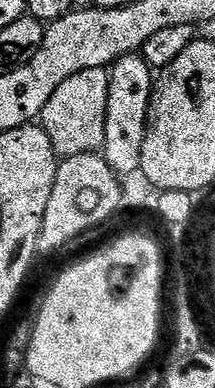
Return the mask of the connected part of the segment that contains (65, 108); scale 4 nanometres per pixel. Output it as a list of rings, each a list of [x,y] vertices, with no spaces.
[[[104,67],[77,73],[59,85],[51,101],[44,107],[41,126],[51,137],[58,156],[69,158],[92,154],[102,148],[105,137],[108,79],[109,71]]]

